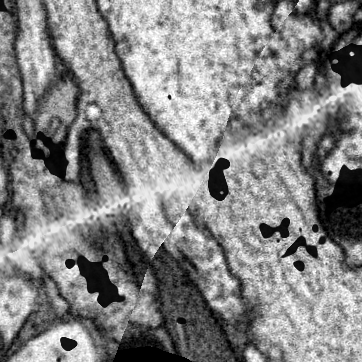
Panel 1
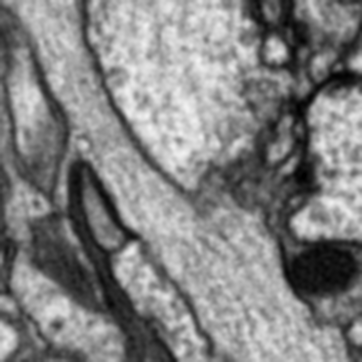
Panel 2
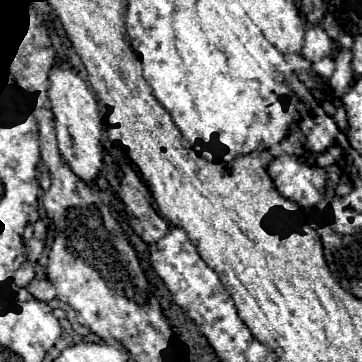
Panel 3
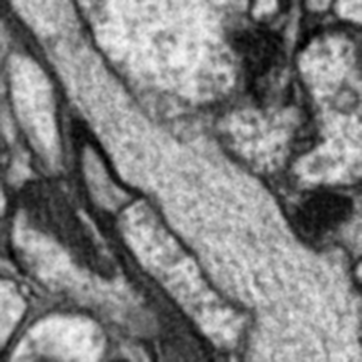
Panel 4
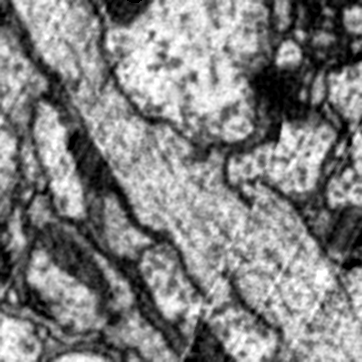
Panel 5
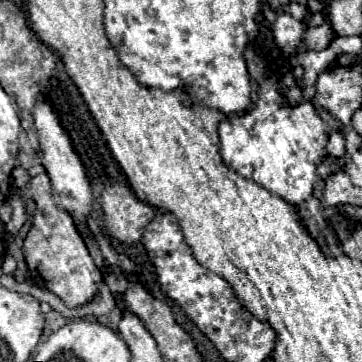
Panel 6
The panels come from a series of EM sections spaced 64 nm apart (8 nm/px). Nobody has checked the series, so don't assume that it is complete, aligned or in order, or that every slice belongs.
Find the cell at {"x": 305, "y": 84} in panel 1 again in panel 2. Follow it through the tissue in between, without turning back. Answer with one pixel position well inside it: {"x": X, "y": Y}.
{"x": 286, "y": 122}

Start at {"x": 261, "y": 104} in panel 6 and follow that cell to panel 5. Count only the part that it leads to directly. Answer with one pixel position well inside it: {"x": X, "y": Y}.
{"x": 288, "y": 150}

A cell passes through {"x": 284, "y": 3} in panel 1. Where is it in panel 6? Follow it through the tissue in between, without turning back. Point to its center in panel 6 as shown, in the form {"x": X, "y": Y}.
{"x": 288, "y": 33}

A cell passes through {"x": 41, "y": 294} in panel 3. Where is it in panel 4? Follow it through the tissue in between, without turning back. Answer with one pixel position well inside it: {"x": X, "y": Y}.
{"x": 1, "y": 262}

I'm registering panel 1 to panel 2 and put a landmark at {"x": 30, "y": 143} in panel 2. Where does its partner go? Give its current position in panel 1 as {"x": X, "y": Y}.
{"x": 40, "y": 108}

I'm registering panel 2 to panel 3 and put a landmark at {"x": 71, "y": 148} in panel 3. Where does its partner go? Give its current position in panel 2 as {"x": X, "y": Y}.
{"x": 31, "y": 159}

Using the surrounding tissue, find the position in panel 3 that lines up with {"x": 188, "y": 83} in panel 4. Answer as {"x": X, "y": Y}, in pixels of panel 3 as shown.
{"x": 235, "y": 118}

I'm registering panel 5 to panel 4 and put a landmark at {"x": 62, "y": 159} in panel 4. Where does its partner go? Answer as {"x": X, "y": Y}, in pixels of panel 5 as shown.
{"x": 82, "y": 202}

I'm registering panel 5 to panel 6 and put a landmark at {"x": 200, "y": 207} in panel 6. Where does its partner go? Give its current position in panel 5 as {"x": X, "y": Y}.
{"x": 200, "y": 232}

